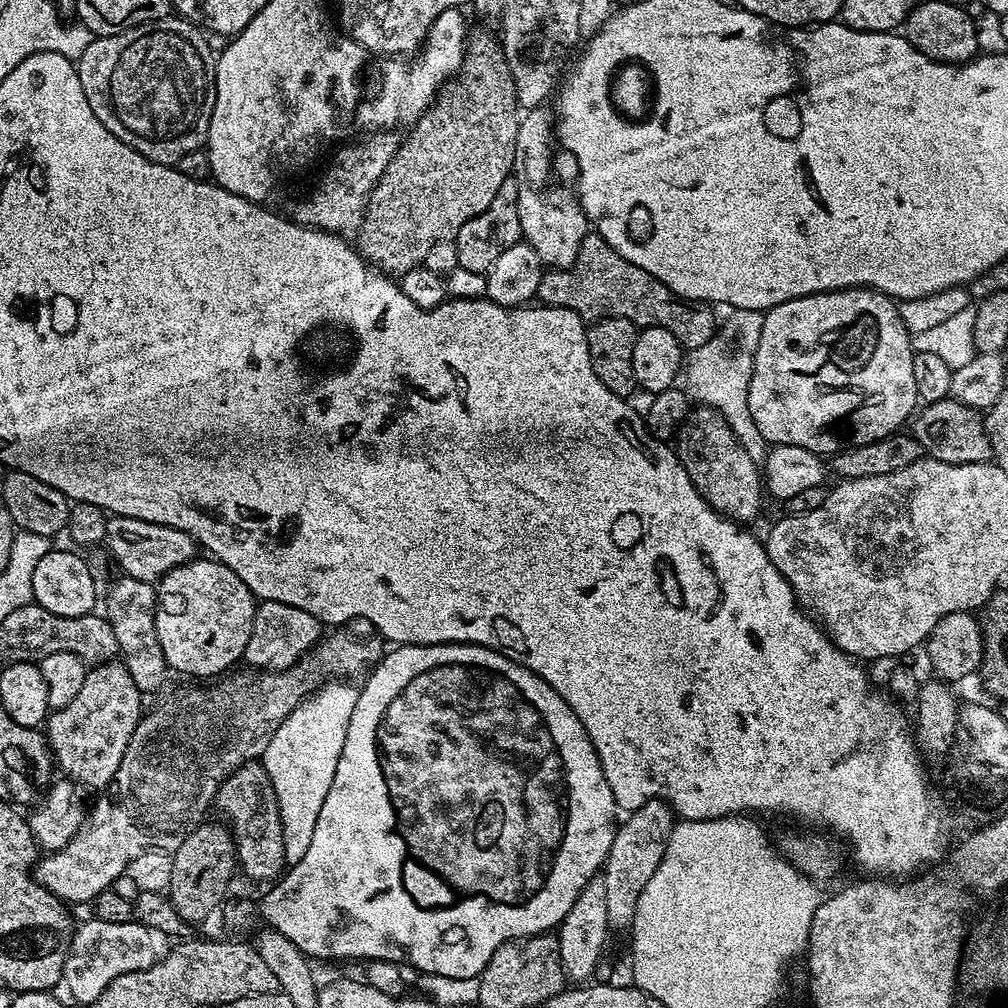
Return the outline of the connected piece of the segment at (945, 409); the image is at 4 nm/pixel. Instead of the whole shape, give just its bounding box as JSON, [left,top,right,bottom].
[910,398,992,464]

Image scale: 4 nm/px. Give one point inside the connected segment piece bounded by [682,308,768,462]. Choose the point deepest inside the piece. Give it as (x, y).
(718, 374)

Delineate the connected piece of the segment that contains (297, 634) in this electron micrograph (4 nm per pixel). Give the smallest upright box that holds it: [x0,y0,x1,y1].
[243,600,322,672]

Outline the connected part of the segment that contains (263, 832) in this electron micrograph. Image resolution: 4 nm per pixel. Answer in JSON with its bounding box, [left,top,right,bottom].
[214,762,285,880]

